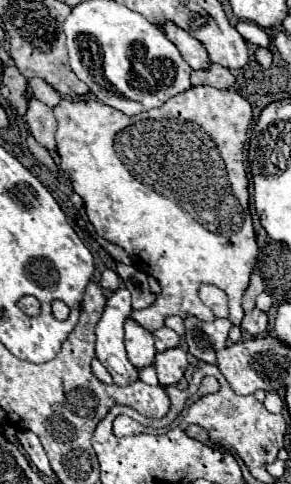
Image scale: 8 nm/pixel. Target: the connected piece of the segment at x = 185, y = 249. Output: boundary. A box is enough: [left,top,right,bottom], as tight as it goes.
[53,86,259,332]

